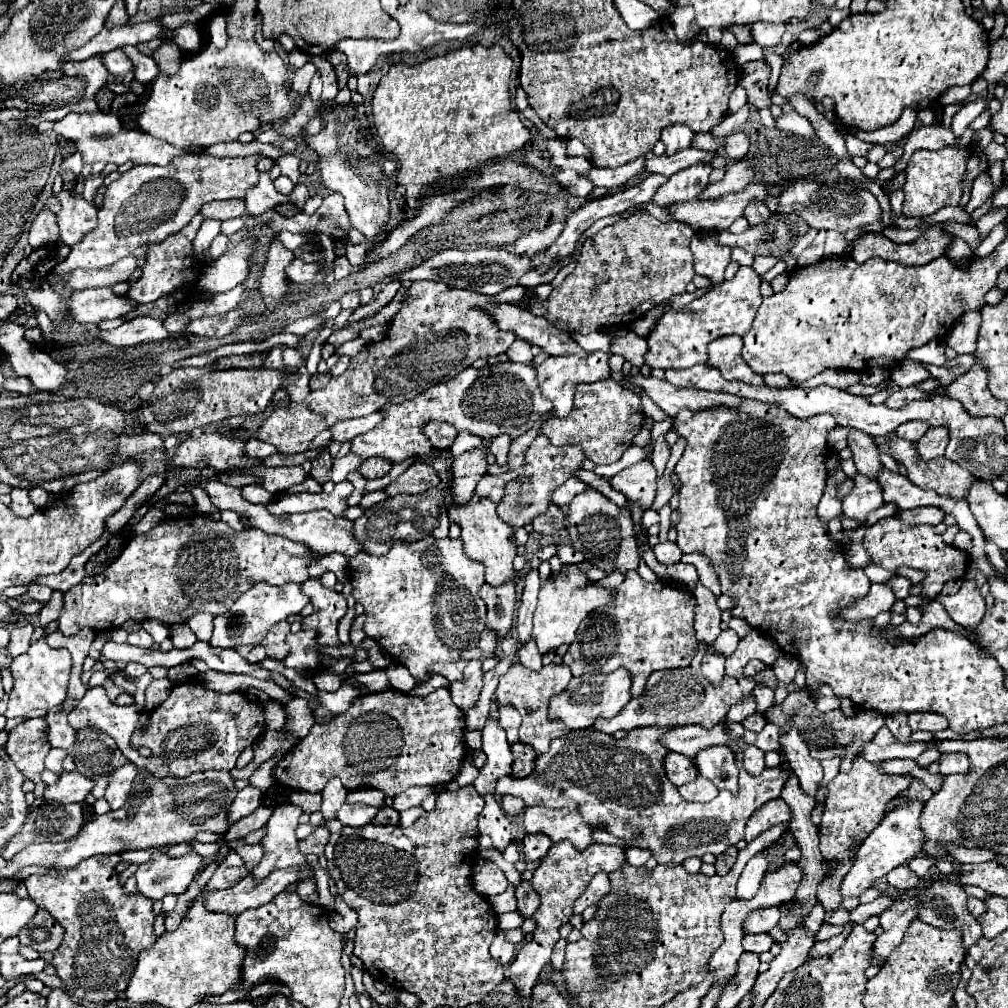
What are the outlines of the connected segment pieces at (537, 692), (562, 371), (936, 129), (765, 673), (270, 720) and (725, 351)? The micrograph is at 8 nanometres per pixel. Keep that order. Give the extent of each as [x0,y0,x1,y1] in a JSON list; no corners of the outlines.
[[496,663,572,753],[536,351,610,419],[898,125,974,171],[753,668,778,690],[264,701,286,729],[708,337,764,385]]

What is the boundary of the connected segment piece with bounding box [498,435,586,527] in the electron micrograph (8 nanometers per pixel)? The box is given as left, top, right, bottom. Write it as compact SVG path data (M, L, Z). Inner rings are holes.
M538 435L534 439L534 443L526 449L522 477L518 477L506 485L506 495L498 503L498 515L502 517L502 521L512 527L524 527L524 525L532 523L534 517L542 515L546 511L546 507L550 507L550 503L552 503L550 495L554 493L554 487L560 487L566 479L576 477L576 473L582 469L584 459L586 457L584 457L582 447L574 447L574 445L556 447L546 439L546 435Z

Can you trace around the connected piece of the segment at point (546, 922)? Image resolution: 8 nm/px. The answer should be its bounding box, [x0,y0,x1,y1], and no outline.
[510,841,626,999]

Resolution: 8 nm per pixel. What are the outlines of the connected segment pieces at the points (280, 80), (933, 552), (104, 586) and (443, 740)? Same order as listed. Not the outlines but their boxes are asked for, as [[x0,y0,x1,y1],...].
[[138,39,298,149],[862,517,968,611],[58,515,314,635],[274,689,464,797]]

